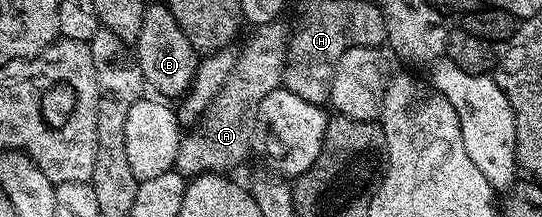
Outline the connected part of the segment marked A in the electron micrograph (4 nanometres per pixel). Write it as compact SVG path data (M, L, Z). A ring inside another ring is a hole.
M276 20L254 27L250 32L251 43L243 51L238 51L229 80L225 80L201 116L200 122L203 123L199 131L196 134L184 133L180 137L174 169L188 180L198 174L226 175L234 166L241 165L251 150L251 133L257 130L261 100L265 100L269 92L280 89L287 59L289 26L287 30L283 20Z

